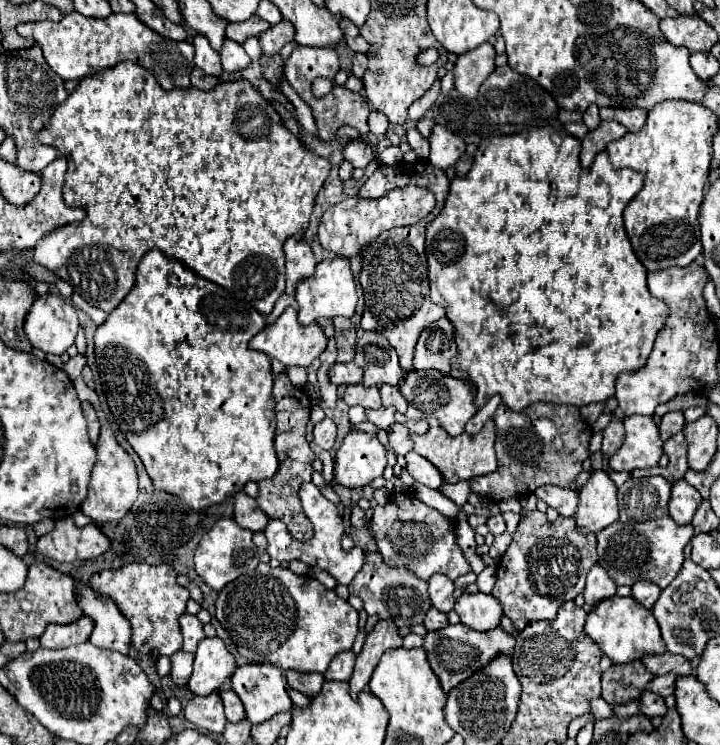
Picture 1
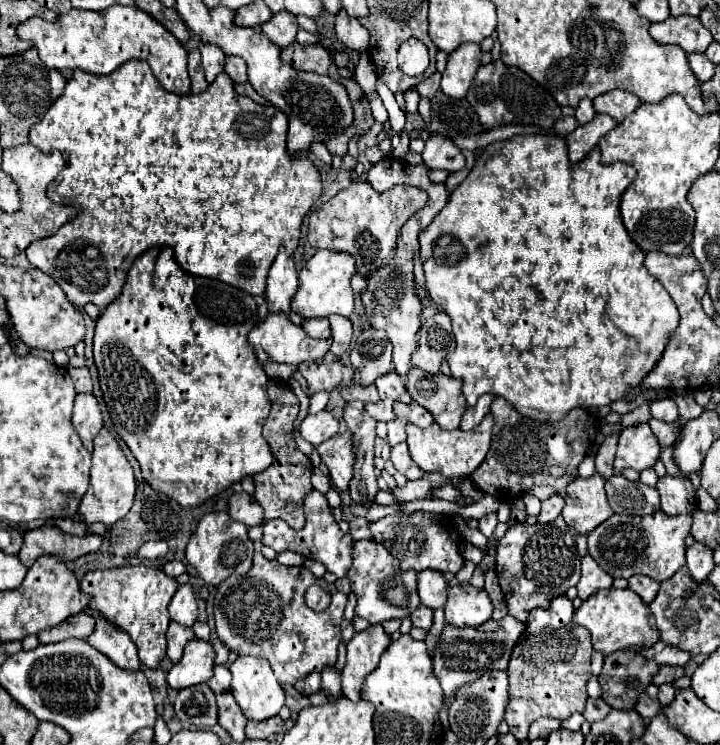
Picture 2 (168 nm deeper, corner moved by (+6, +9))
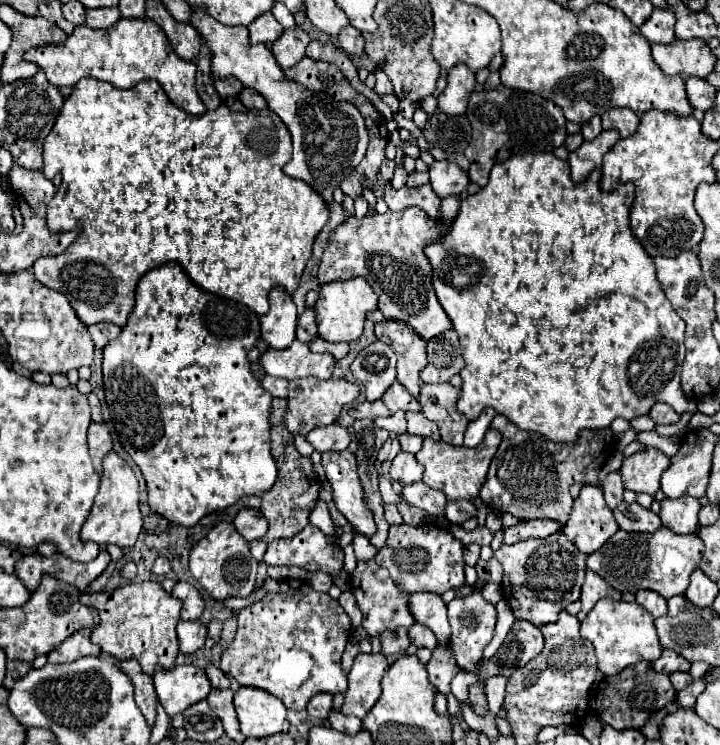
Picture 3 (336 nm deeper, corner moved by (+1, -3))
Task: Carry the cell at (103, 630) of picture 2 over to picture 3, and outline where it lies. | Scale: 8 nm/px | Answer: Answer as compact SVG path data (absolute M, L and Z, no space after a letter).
M126 660L126 662L118 662L118 666L130 676L130 680L134 682L136 690L136 704L140 708L140 712L144 714L144 718L148 720L150 728L156 724L156 692L154 692L154 682L152 676L144 674L140 670L140 664L136 664L136 660Z

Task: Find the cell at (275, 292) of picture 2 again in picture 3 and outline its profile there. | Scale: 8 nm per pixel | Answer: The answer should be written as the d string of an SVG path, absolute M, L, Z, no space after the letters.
M282 288L272 290L268 300L270 310L260 318L260 340L270 348L288 348L296 338L296 306Z

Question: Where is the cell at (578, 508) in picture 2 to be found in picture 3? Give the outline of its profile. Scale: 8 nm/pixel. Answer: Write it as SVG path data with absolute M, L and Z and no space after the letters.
M584 486L574 500L568 522L562 532L584 554L592 554L618 532L612 510L606 506L602 490L598 486Z

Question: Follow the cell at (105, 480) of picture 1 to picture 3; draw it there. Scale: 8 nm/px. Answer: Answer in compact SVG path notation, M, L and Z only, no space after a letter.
M110 452L104 456L104 474L102 474L100 490L96 494L90 516L82 526L80 540L84 542L90 540L100 546L116 544L120 548L128 548L136 544L140 530L142 530L142 514L138 506L138 480L132 468L116 452Z

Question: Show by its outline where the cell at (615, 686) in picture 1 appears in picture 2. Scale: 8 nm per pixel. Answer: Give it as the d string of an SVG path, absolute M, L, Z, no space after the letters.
M613 652L605 656L599 684L603 698L611 708L633 708L643 690L651 684L651 676L659 670L655 660L643 658L639 652Z

